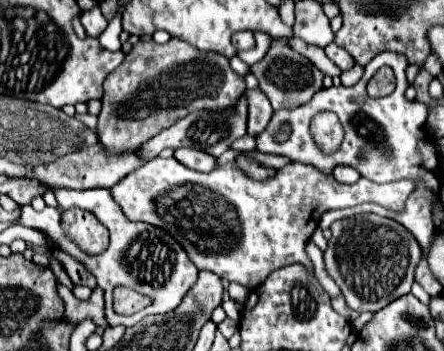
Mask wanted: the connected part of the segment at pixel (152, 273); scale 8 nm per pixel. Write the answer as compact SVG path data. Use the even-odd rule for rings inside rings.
M59 189L59 191L55 191L55 197L63 209L81 207L81 209L91 211L109 229L111 241L109 241L109 247L101 255L87 255L77 243L71 243L71 239L67 237L67 233L61 227L61 213L53 207L45 207L41 213L37 213L31 205L25 205L25 207L21 207L19 223L45 231L51 239L55 239L61 245L63 251L67 251L77 261L81 261L95 275L97 285L103 287L103 291L105 291L105 319L111 327L115 327L115 325L131 327L131 325L139 323L143 317L153 315L153 305L145 307L143 311L139 311L131 317L117 315L113 311L113 289L117 285L131 287L139 293L151 293L153 303L177 303L179 305L181 299L185 297L185 293L197 281L197 267L187 259L187 253L183 251L183 247L175 239L171 239L171 235L167 235L167 231L163 231L151 223L129 221L123 215L121 207L111 197L109 189L87 189L87 191Z

